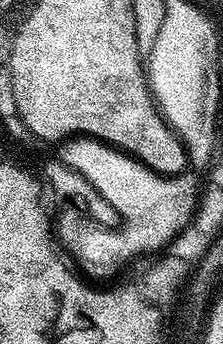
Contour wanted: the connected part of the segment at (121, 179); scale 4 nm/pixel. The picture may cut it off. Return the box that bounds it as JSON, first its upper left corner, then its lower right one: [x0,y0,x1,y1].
[61,145,202,278]

